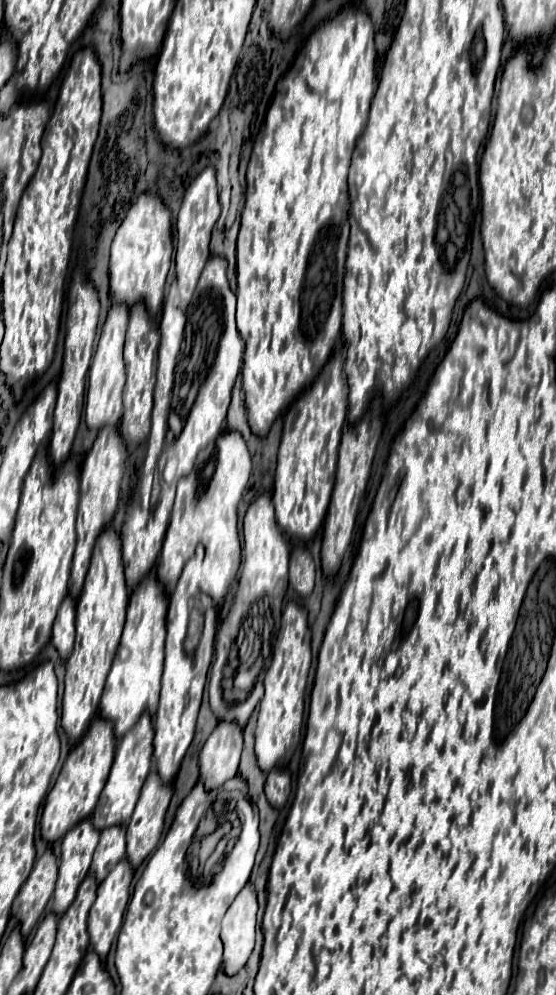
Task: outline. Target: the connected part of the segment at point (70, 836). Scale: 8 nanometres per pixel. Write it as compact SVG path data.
M90 819L74 825L62 839L62 855L60 855L60 871L54 891L52 911L60 917L76 897L76 889L88 873L92 853L98 845L98 829Z

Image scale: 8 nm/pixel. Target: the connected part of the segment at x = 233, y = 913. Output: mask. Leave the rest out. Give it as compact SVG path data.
M248 883L228 907L222 919L222 943L224 943L224 971L228 975L238 973L248 961L254 947L256 927L256 889Z

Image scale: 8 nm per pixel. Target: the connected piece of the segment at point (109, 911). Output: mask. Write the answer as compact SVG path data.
M122 859L98 885L98 897L88 917L88 933L94 951L102 959L106 959L110 945L120 931L122 917L130 899L132 875L132 865L128 863L128 859Z

